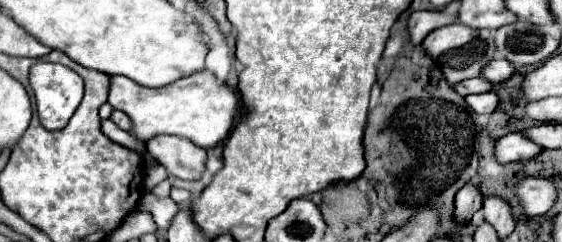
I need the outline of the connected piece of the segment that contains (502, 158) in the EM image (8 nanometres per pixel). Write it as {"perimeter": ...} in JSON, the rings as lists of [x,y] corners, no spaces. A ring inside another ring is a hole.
{"perimeter":[[[514,132],[514,134],[506,134],[502,138],[496,140],[494,146],[494,154],[496,160],[500,164],[508,164],[508,162],[526,162],[530,158],[534,158],[534,154],[542,152],[542,148],[534,142],[530,142],[524,134]]]}

